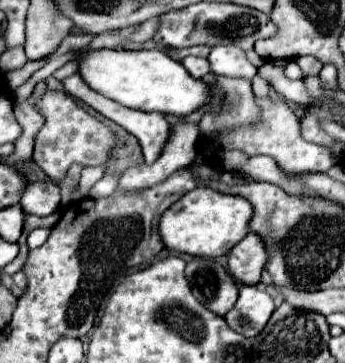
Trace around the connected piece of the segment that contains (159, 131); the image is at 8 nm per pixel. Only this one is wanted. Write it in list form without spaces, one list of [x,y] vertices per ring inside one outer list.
[[[74,73],[74,75],[66,77],[62,83],[64,83],[64,89],[66,89],[70,95],[82,99],[86,105],[90,105],[92,109],[96,109],[98,113],[102,113],[102,115],[108,117],[110,121],[114,121],[114,123],[118,123],[120,127],[128,129],[128,131],[140,141],[146,163],[154,163],[154,161],[160,157],[160,153],[162,153],[162,149],[164,149],[164,143],[168,141],[168,135],[170,135],[170,131],[172,131],[172,125],[166,121],[164,115],[160,115],[160,113],[144,113],[144,111],[136,111],[136,109],[122,107],[120,103],[116,103],[116,101],[112,101],[112,99],[96,93],[94,89],[90,89],[90,87],[84,83],[84,79],[80,77],[80,73]]]

